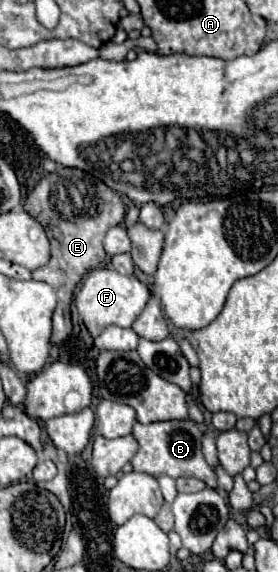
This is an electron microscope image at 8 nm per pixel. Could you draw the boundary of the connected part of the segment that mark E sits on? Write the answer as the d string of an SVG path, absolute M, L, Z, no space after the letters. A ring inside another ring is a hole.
M60 167L56 173L44 175L42 181L34 187L34 191L28 193L24 209L46 227L52 245L52 257L48 265L38 271L38 277L50 283L58 293L58 307L52 317L54 327L52 343L60 343L72 331L70 323L72 293L82 275L86 275L90 269L98 267L106 259L104 253L106 231L124 221L126 207L122 203L122 197L96 177L78 169Z

